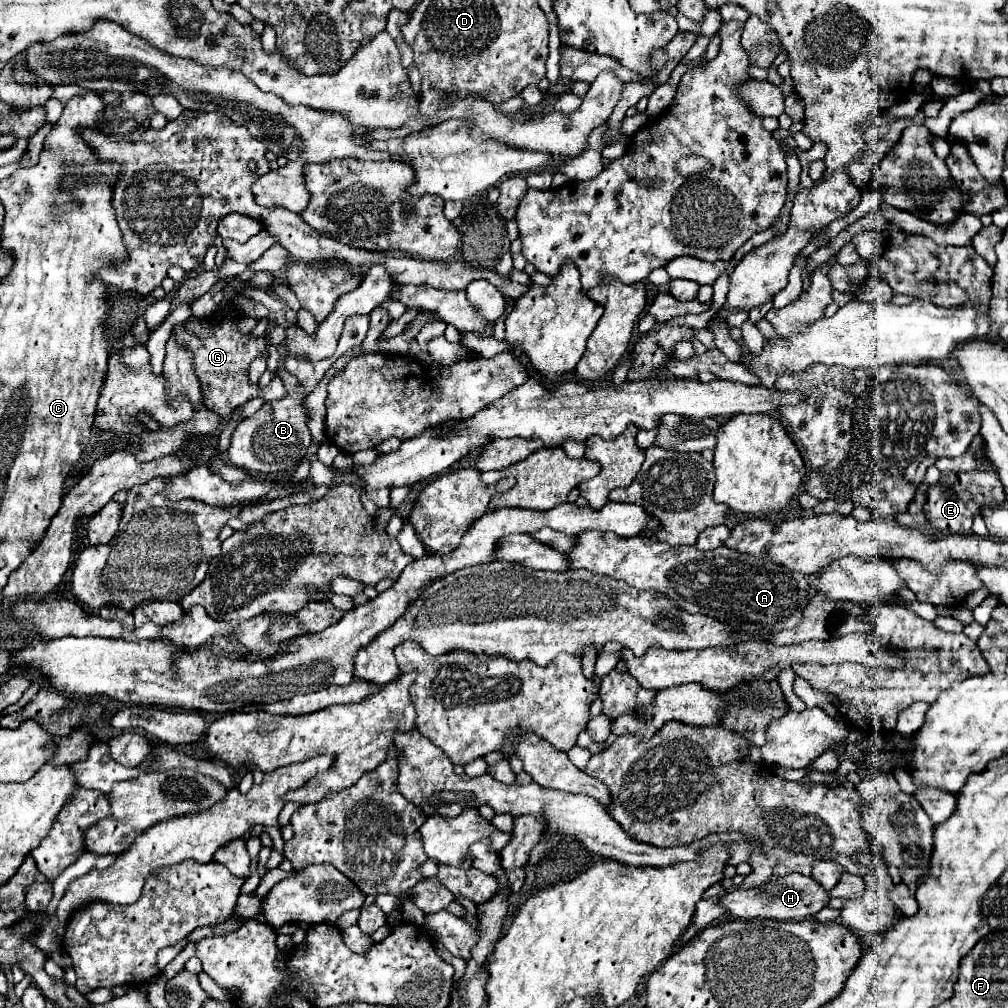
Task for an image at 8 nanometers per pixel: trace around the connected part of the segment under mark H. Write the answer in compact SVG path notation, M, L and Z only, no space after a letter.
M791 873L787 877L779 877L777 881L769 881L761 887L753 889L735 889L721 901L729 915L733 919L777 919L777 921L789 921L789 919L809 919L829 903L827 891L813 881L811 877Z

